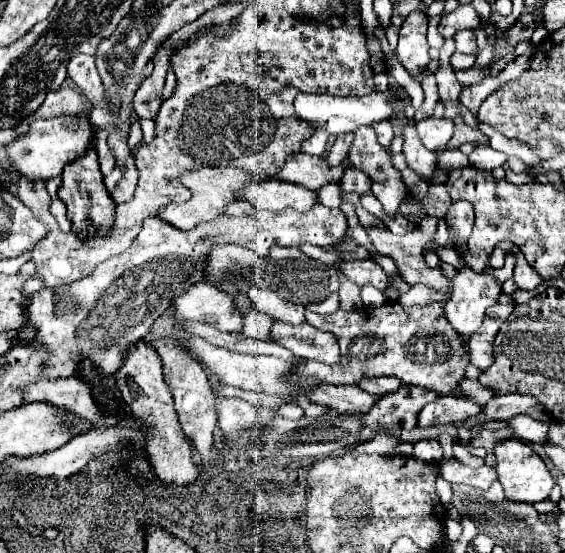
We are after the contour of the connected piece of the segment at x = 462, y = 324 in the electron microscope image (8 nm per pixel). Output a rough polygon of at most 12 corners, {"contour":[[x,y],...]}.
{"contour":[[464,268],[444,316],[466,344],[502,286]]}

